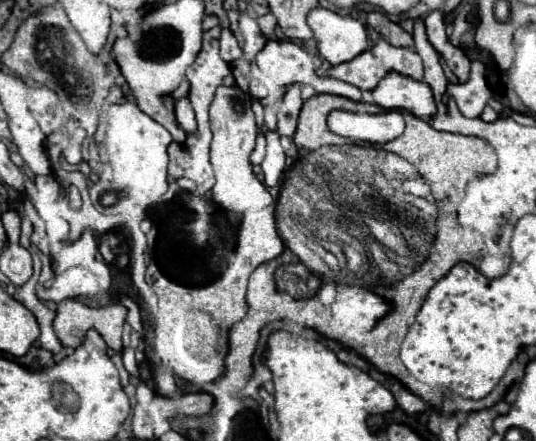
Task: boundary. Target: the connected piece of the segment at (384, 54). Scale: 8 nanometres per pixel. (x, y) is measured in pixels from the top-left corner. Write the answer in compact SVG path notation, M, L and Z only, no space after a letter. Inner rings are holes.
M378 40L372 48L358 54L352 62L332 66L328 76L358 86L360 90L372 90L390 70L396 70L414 80L422 80L422 58L414 48L396 48L386 40Z

